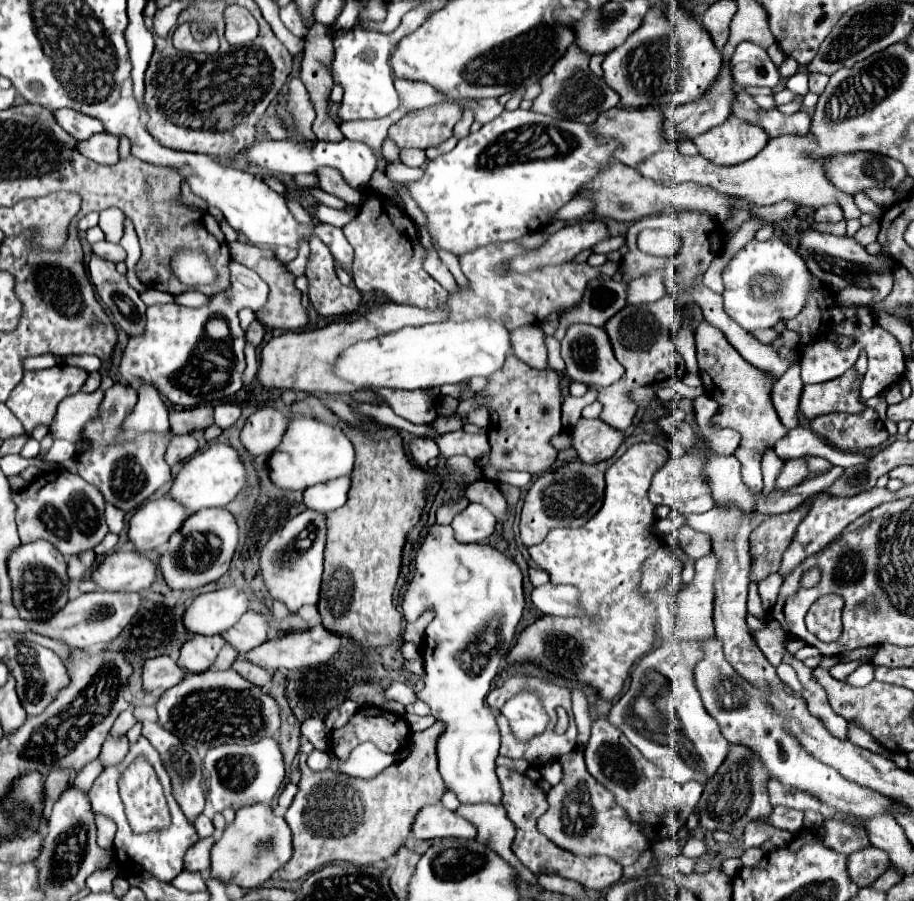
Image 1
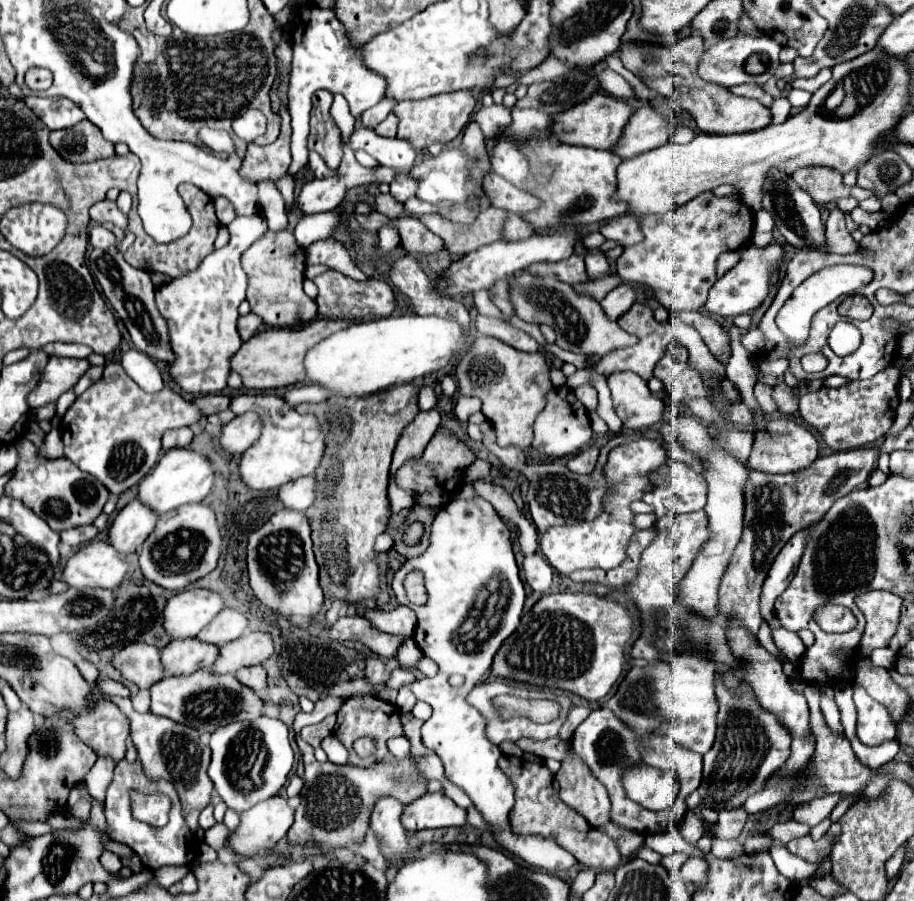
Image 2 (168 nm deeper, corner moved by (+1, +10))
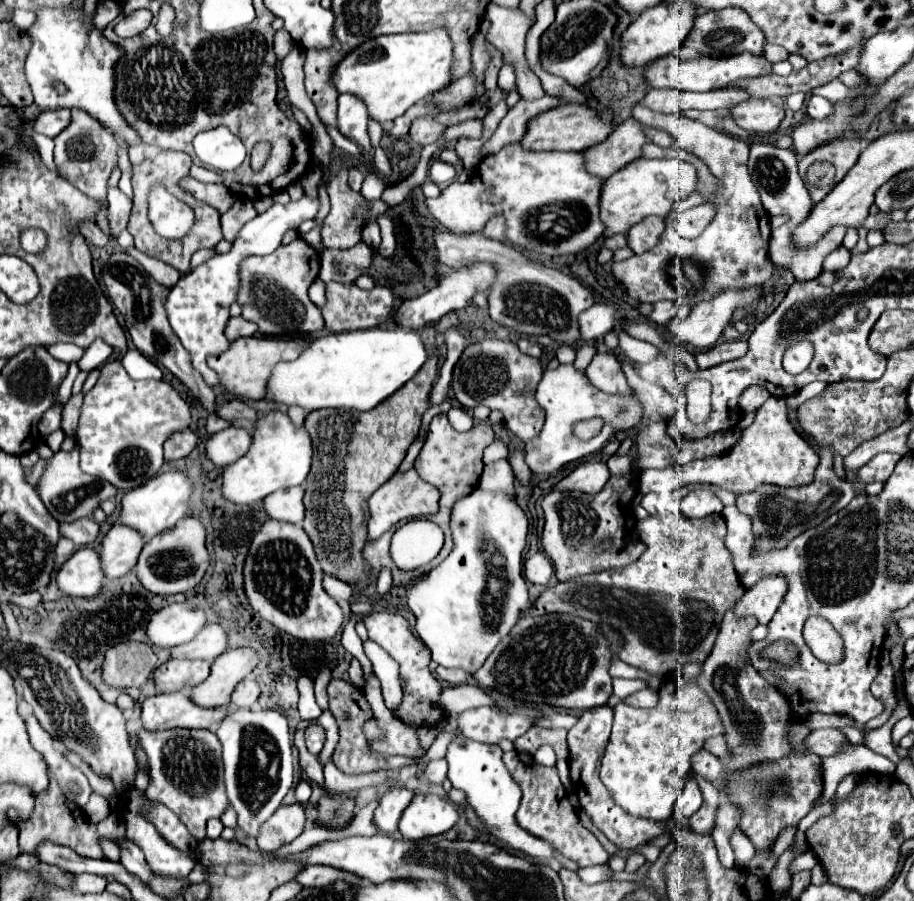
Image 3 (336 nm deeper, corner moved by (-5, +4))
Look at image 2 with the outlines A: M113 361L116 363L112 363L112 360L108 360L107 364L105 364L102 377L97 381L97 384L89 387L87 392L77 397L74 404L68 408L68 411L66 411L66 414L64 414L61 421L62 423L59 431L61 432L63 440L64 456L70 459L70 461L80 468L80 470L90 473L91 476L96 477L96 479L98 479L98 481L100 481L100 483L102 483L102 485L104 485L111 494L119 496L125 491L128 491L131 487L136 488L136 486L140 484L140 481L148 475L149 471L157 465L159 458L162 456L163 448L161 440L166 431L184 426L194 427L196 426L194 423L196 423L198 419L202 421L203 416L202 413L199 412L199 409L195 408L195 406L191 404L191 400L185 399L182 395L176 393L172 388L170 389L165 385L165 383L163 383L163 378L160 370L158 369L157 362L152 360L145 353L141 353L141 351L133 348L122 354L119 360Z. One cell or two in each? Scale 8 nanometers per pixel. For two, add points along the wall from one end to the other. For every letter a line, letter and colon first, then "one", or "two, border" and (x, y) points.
A: two, border (119, 359), (125, 373), (147, 392), (155, 393), (165, 386)

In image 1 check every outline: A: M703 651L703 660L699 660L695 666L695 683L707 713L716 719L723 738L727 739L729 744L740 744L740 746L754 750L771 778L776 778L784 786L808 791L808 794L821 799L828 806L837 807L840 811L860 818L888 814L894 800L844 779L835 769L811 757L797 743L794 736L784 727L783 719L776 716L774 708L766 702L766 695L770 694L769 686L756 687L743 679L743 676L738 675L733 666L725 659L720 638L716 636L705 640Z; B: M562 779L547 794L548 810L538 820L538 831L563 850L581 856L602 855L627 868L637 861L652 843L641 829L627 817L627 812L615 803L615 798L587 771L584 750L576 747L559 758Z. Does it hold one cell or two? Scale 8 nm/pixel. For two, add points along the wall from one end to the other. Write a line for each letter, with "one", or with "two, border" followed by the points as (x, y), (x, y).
A: one
B: one

